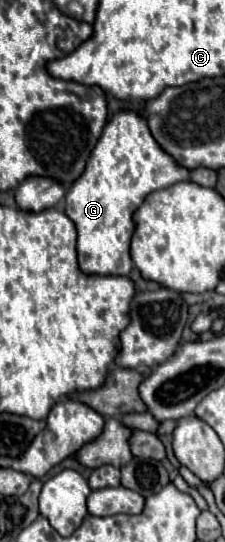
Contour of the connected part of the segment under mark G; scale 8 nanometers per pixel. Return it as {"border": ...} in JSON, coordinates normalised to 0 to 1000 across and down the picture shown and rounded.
{"border":[[[524,203],[409,277],[373,321],[293,358],[293,395],[347,424],[356,494],[382,506],[578,506],[578,443],[604,424],[596,391],[667,354],[836,332],[836,321],[844,314],[800,306],[684,258],[658,221],[613,203]]]}

